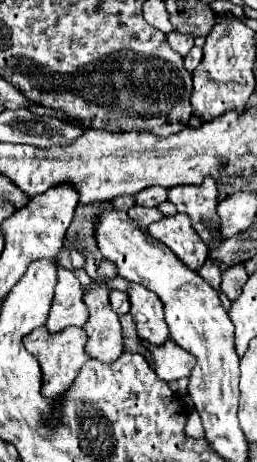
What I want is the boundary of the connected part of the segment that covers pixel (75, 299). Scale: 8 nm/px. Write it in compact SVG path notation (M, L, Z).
M57 262L57 286L45 328L55 334L69 326L83 326L87 318L89 318L89 310L83 302L79 280L73 276L71 270L65 270Z

